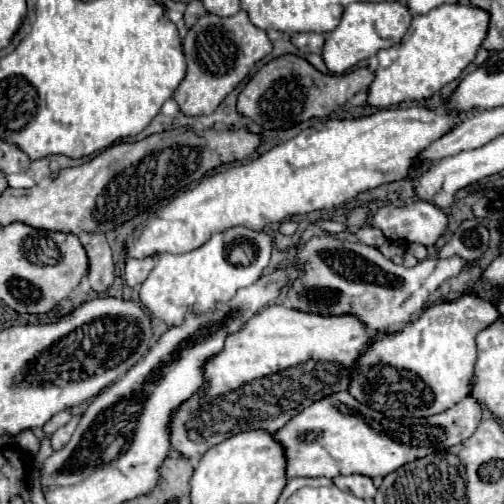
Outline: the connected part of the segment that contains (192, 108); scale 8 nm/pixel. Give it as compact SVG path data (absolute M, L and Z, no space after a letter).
M240 10L228 18L204 14L184 38L188 72L176 88L174 100L180 104L180 110L186 116L212 114L218 104L250 74L256 62L260 62L270 52L272 42L268 34L250 22L246 10Z

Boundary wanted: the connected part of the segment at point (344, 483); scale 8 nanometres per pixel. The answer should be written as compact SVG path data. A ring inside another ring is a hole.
M354 474L354 476L336 476L334 484L340 490L346 490L346 492L350 492L356 498L362 498L366 502L376 496L376 486L372 484L372 480L368 476L358 476L358 474Z

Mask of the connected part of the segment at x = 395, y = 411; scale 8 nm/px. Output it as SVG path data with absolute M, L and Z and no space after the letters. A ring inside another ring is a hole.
M464 294L456 302L426 308L396 334L374 334L370 348L352 370L350 394L390 418L422 418L440 414L472 394L476 364L476 334L500 318L500 312L480 298Z

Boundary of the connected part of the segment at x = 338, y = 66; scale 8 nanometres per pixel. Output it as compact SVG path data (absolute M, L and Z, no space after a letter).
M354 2L344 8L340 24L326 34L322 58L334 74L344 74L358 62L374 56L382 48L390 48L402 40L406 28L410 28L412 12L402 2Z

